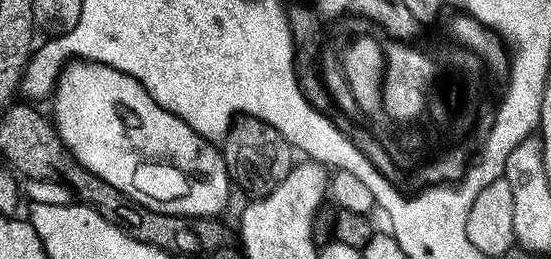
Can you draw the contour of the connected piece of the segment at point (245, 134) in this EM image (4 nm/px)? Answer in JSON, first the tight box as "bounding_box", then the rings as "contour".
{"bounding_box":[220,115,296,197],"contour":[[[257,115],[237,116],[220,150],[226,159],[233,186],[237,190],[239,187],[247,191],[250,197],[263,197],[272,193],[296,164],[296,151],[291,140]]]}

